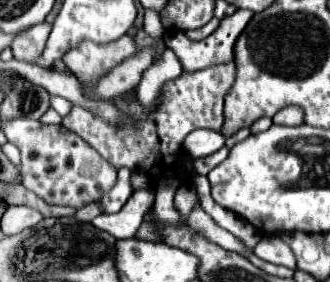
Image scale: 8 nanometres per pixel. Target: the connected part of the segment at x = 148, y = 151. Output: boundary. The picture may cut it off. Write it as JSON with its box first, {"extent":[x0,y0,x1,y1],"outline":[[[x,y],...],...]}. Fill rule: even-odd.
{"extent":[62,65,234,187],"outline":[[[234,65],[182,73],[180,77],[170,79],[162,85],[156,101],[150,107],[144,107],[136,95],[114,97],[112,101],[118,107],[118,111],[130,119],[126,123],[112,125],[94,115],[90,109],[72,105],[72,111],[62,119],[62,125],[80,135],[86,143],[90,143],[116,169],[128,167],[130,173],[154,177],[152,181],[156,185],[178,183],[178,187],[184,187],[186,181],[190,181],[190,171],[186,167],[186,153],[182,149],[182,143],[186,135],[194,129],[222,131],[224,95],[232,87],[232,83],[234,83]]]}

